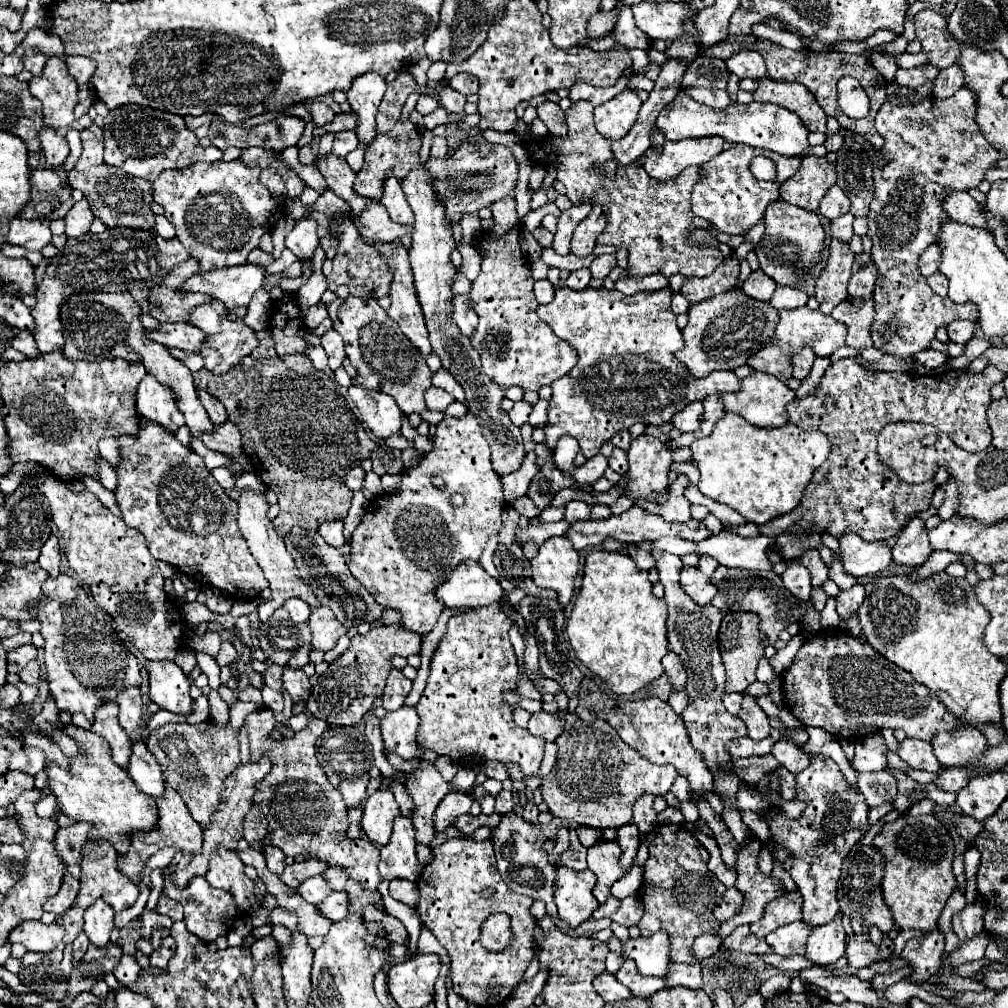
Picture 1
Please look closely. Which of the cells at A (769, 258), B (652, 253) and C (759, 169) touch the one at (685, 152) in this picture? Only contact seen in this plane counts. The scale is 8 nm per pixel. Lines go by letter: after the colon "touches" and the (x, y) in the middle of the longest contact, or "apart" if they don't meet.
A: apart
B: touches (660, 179)
C: apart

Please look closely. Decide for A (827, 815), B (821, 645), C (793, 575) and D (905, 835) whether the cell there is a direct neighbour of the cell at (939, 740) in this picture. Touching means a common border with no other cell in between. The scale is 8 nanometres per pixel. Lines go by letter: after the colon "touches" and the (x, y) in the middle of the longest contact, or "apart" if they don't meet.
A: apart
B: touches (947, 729)
C: apart
D: apart

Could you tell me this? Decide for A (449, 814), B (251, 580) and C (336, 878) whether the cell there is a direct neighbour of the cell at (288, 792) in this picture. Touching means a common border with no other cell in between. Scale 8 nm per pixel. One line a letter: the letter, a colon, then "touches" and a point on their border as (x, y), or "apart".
A: apart
B: apart
C: touches (341, 869)

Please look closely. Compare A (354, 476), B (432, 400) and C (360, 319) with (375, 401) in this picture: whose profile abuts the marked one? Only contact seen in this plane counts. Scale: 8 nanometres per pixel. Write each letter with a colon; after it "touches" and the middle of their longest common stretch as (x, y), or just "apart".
A: apart
B: apart
C: touches (381, 393)

